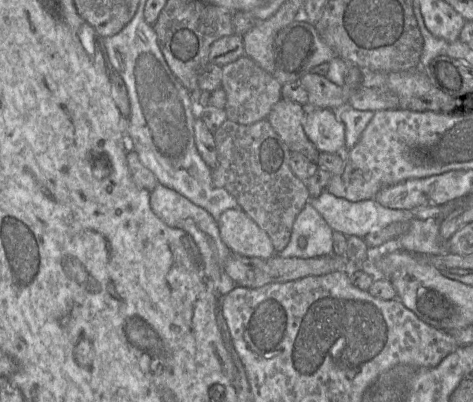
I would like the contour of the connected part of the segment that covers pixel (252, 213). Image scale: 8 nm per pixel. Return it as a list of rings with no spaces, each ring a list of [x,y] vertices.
[[[227,119],[214,133],[218,165],[212,170],[212,181],[216,187],[225,189],[262,230],[275,248],[276,253],[286,248],[290,241],[293,224],[298,214],[311,199],[306,182],[295,176],[290,168],[291,150],[282,141],[267,119],[250,125],[242,125]]]

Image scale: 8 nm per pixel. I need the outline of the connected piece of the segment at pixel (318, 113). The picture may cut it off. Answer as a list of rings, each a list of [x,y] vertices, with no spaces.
[[[309,108],[303,129],[319,152],[339,153],[345,149],[345,126],[331,109]]]

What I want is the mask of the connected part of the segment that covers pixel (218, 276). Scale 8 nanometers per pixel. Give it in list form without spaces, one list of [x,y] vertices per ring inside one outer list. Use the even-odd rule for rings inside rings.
[[[161,184],[150,192],[150,207],[166,225],[184,230],[196,243],[205,266],[205,273],[214,282],[216,293],[221,297],[236,285],[225,273],[224,264],[232,251],[223,243],[217,221],[205,209],[193,204],[176,191]]]

